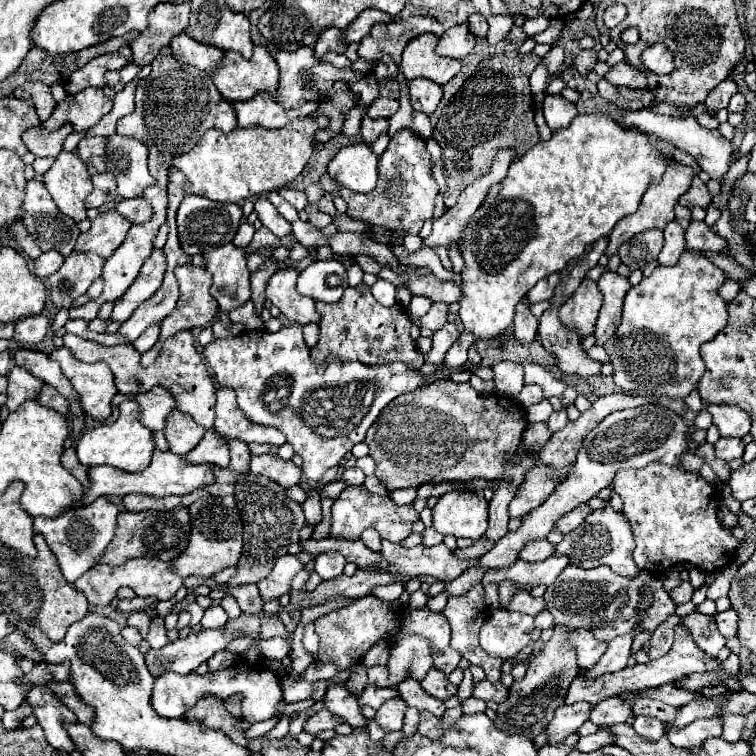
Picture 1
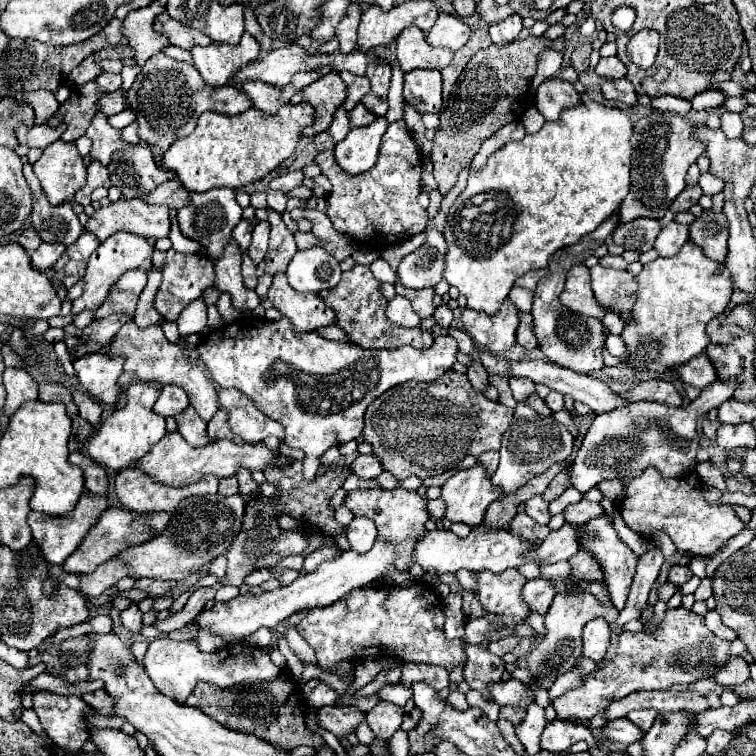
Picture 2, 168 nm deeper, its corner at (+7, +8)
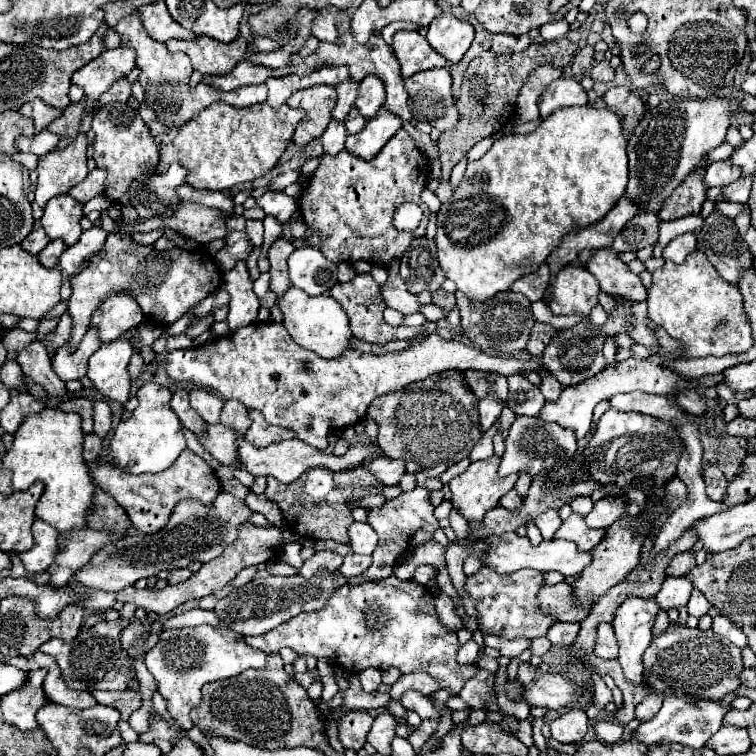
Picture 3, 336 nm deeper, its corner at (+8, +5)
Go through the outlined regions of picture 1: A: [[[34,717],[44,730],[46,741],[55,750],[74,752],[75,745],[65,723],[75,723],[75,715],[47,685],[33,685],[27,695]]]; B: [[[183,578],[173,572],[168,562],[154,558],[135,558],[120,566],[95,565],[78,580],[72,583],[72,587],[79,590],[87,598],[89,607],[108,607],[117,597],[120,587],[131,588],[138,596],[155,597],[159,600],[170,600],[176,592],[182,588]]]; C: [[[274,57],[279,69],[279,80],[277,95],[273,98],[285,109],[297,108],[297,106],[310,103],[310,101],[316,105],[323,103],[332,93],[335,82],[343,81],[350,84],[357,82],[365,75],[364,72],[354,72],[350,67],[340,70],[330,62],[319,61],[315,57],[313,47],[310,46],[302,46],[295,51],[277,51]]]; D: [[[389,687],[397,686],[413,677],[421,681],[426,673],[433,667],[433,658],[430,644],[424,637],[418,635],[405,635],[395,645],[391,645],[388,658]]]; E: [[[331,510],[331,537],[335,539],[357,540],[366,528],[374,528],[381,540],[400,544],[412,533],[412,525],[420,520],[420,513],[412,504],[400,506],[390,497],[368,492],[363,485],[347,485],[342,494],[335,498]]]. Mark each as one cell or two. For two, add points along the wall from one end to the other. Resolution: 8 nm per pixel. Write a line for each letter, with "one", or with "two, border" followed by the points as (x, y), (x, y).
A: one
B: one
C: one
D: one
E: one

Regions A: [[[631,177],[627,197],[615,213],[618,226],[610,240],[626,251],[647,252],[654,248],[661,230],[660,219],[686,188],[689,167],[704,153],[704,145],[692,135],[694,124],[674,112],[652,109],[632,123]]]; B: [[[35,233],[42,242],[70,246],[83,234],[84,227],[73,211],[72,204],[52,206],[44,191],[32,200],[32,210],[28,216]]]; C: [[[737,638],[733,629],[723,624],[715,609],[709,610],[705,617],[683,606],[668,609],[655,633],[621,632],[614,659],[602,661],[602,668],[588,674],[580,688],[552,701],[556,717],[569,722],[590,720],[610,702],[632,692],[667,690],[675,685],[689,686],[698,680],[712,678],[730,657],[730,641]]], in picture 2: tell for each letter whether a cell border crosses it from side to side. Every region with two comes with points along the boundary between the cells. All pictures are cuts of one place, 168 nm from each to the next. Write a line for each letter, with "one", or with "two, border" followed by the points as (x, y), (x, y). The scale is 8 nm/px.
A: two, border (659, 220), (650, 217), (638, 217), (618, 225)
B: one
C: two, border (704, 617), (705, 624), (718, 637), (729, 641)

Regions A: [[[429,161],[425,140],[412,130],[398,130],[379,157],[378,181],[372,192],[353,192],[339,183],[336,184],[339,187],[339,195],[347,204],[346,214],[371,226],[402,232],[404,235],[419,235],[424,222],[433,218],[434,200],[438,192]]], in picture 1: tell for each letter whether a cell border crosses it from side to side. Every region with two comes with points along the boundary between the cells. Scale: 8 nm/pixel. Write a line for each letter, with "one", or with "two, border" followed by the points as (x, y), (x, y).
A: one

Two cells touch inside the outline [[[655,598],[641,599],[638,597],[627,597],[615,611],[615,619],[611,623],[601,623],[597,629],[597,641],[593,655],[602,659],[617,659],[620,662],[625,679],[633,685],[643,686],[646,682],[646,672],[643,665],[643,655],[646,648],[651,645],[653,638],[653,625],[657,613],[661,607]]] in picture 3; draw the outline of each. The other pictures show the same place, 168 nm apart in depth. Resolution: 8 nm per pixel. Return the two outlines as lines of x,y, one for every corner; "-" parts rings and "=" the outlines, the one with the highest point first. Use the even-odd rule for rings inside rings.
627,597
615,611
615,619
611,622
614,626
615,635
619,645
619,655
617,660
620,662
625,679
633,685
643,686
646,682
646,672
643,665
643,655
646,648
651,645
653,638
653,625
657,613
661,607
658,606
655,598
641,599
638,597
=
605,622
598,626
597,641
593,655
607,660
617,659
619,655
619,645
614,626
612,626
611,623

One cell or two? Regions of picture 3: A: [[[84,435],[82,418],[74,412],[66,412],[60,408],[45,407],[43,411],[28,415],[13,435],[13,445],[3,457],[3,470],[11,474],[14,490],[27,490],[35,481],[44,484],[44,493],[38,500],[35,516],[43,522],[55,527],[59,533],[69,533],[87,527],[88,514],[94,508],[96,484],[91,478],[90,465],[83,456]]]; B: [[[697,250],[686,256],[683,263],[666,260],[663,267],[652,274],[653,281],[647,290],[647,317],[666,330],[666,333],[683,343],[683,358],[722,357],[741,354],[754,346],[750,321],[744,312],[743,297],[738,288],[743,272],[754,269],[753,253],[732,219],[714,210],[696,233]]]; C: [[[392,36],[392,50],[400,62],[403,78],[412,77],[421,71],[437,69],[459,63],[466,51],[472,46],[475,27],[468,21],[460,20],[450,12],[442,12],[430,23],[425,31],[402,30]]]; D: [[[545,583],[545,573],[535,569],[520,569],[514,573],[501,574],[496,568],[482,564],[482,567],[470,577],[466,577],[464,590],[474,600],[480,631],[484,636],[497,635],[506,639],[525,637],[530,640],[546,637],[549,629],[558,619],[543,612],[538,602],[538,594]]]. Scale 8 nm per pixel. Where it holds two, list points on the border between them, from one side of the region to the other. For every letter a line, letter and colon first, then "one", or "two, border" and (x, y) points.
A: one
B: two, border (697, 250), (705, 256), (723, 278), (736, 286)
C: two, border (424, 31), (427, 42), (449, 64)
D: one

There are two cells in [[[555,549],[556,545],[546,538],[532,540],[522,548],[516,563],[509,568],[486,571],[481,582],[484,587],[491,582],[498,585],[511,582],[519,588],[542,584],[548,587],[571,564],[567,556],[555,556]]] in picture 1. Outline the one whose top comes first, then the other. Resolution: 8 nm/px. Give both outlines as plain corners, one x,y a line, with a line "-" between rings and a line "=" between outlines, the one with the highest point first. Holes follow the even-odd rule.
546,538
532,540
526,543
519,553
519,558
525,562
538,562
555,555
556,545
=
553,555
538,562
525,562
518,558
516,563
510,565
509,568
486,571
481,582
484,587
491,582
498,585
503,582
511,582
519,588
526,586
534,588
542,584
548,587
569,564
571,562
567,556

